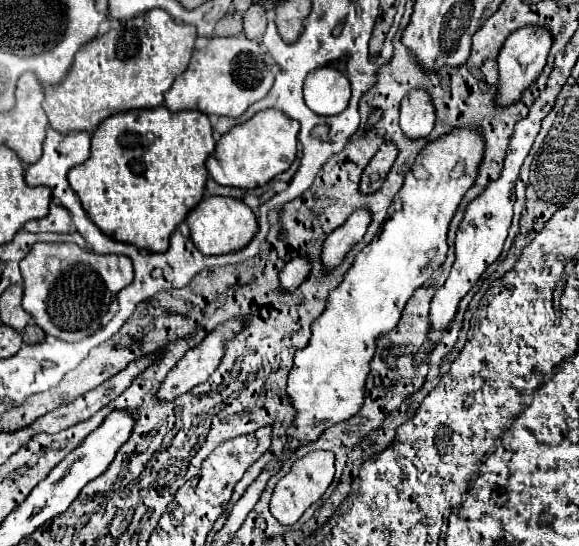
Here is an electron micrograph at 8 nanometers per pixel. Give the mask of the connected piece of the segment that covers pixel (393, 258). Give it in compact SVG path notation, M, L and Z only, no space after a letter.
M457 128L447 136L441 136L439 140L429 142L419 152L415 164L405 176L403 188L397 192L389 208L389 218L381 226L381 232L373 238L369 246L365 246L355 256L355 262L343 276L343 282L329 294L325 312L313 322L311 326L313 334L309 344L303 350L295 352L295 364L289 372L287 394L297 414L295 414L295 422L287 430L288 437L293 437L295 426L295 436L299 436L301 442L311 442L319 438L319 434L329 426L337 422L345 422L359 412L359 408L363 406L365 380L369 374L371 358L377 348L377 340L381 334L395 330L407 300L413 296L417 288L421 288L431 278L433 270L443 264L447 254L449 222L455 216L455 210L461 198L471 188L477 176L477 166L481 158L483 158L483 138L479 132L467 130L467 128Z

